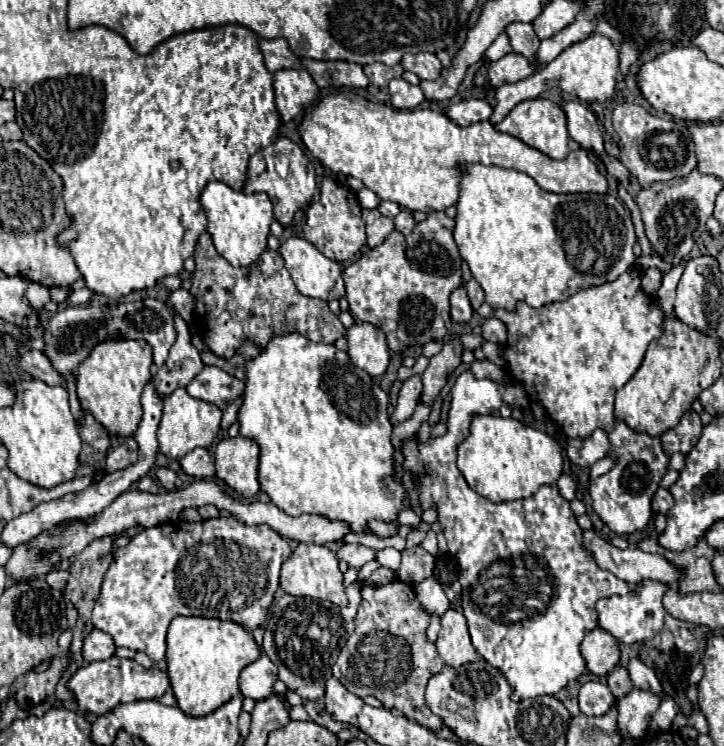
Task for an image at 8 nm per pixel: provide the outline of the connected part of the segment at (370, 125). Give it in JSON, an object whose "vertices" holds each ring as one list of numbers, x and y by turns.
{"vertices":[[341,90,337,94,329,94,315,106,313,112,309,112,301,124,301,138,307,146,307,150,321,160,323,166,331,168,335,174,355,176,363,180,363,184,373,190,381,200,397,202,411,212,421,210,425,214,431,214,435,210,445,210,453,206,459,200,459,182,461,172,459,164,493,164,501,168,515,168,519,172,527,172,543,190,555,192,555,194,571,194,571,192,595,192,605,194,607,192,607,178,597,170,595,162,591,160,589,152,585,148,577,148,567,154,563,160,553,160,547,154,539,152,537,148,527,146,519,138,511,134,503,134,495,130,495,126,485,120,469,126,457,126,451,122,451,118,443,112,431,110,431,108,415,108,415,110,397,110,389,104,375,104,351,90]]}

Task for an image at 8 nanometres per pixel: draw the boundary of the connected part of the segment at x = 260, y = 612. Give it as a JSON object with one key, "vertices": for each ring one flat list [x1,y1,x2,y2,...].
{"vertices":[[233,516,209,518,203,522,173,522,153,528,143,528,131,536,129,544,117,548,109,570,103,578,101,592,95,600,91,622,97,630,109,634,115,646,125,646,135,652,145,652,153,662,165,658,165,632,175,616,205,616,215,618,215,608,221,620,231,620,247,630,265,624,267,610,279,586,281,564,291,556,291,546,267,526,243,526]]}

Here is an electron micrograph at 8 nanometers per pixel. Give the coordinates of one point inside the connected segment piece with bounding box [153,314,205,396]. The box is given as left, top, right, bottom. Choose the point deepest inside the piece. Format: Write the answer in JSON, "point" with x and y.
{"point":[184,363]}

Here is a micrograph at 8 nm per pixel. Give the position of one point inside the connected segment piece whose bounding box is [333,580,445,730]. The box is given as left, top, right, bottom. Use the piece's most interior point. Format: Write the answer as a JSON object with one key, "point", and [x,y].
{"point":[388,656]}

